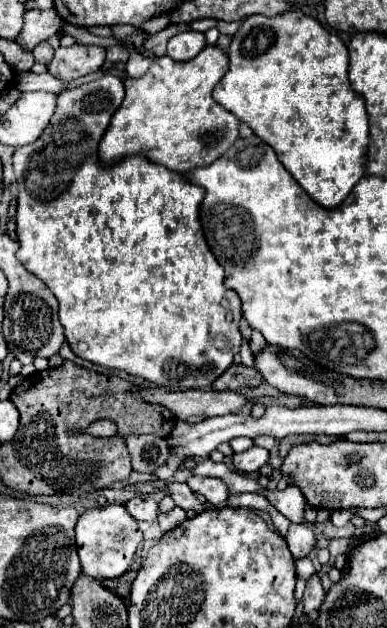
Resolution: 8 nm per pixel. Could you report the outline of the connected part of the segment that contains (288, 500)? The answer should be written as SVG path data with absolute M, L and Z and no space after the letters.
M288 486L284 490L268 490L264 494L270 504L282 512L290 522L304 522L304 508L306 508L306 498L296 486Z

